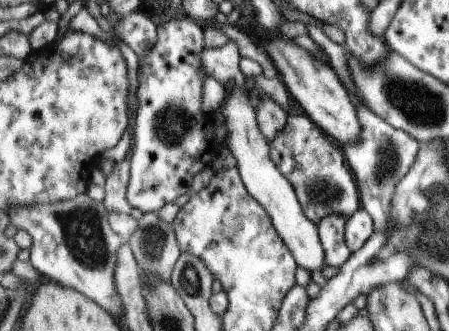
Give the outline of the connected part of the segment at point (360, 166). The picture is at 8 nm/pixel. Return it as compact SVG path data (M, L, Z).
M349 93L347 95L351 99L351 105L355 107L355 113L357 113L359 137L355 143L343 145L340 149L356 183L360 207L371 217L373 231L387 233L387 231L395 229L389 221L389 211L391 211L389 207L391 207L393 189L415 161L420 143L404 131L393 129L355 95L349 95Z

